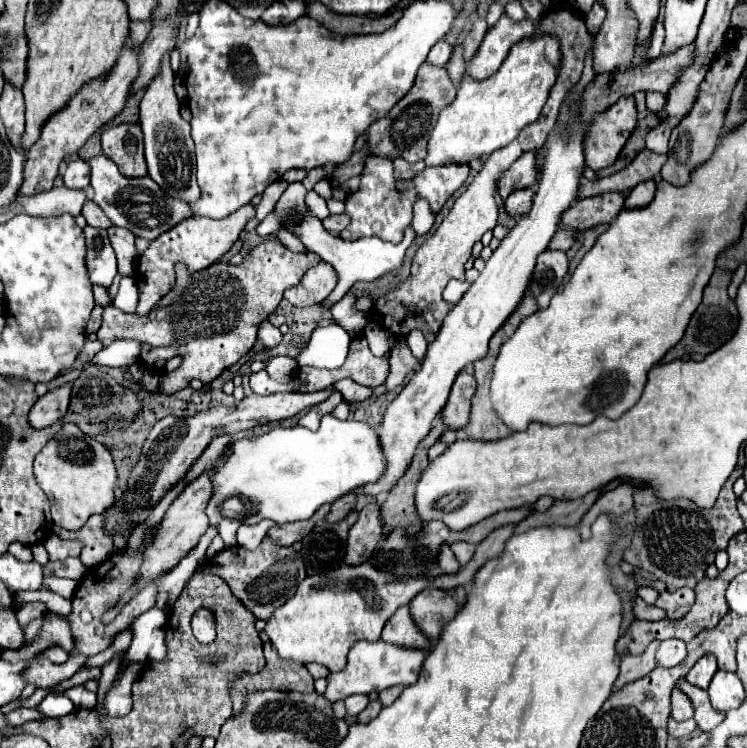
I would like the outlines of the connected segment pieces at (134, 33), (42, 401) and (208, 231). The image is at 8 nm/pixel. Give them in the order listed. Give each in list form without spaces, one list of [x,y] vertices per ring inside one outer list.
[[[146,21],[144,23],[130,23],[130,37],[132,37],[132,41],[144,41],[148,37],[148,33],[150,33],[150,27],[152,25],[148,25]]]
[[[66,383],[58,389],[42,395],[28,415],[30,425],[32,427],[48,427],[48,425],[60,421],[64,417],[64,413],[68,411],[70,393],[72,393],[72,385]]]
[[[252,203],[240,207],[238,211],[230,213],[228,217],[224,219],[212,219],[212,217],[202,217],[202,215],[192,215],[184,221],[180,221],[176,227],[172,227],[170,231],[162,233],[156,241],[150,241],[150,247],[140,255],[140,261],[138,261],[138,273],[140,273],[140,281],[136,283],[138,285],[138,291],[140,291],[140,301],[138,301],[138,309],[136,313],[138,315],[144,315],[148,313],[154,303],[164,295],[168,293],[168,289],[172,289],[174,285],[174,265],[178,261],[186,263],[192,271],[202,271],[206,267],[210,267],[216,259],[220,259],[232,245],[234,241],[238,239],[238,235],[242,233],[244,225],[256,215],[256,209]]]

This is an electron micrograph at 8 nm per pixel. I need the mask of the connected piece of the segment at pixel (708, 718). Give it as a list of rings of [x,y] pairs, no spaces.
[[[686,679],[680,681],[678,687],[690,697],[690,701],[694,705],[694,719],[696,719],[696,723],[702,731],[710,731],[724,721],[724,713],[720,713],[712,707],[708,691],[704,691],[700,687],[694,687],[694,685],[688,685]]]

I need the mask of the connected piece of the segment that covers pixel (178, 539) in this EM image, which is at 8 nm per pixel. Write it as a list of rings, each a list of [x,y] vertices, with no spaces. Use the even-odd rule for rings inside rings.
[[[212,467],[206,469],[198,479],[186,485],[186,489],[176,497],[176,501],[166,511],[162,523],[158,525],[156,537],[152,545],[144,551],[144,565],[142,565],[142,577],[156,577],[164,571],[170,571],[178,565],[178,561],[198,543],[200,535],[208,529],[208,515],[206,507],[214,493],[214,481],[212,481]]]

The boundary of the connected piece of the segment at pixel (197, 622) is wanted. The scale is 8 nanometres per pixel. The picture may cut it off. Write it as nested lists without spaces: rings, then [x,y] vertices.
[[[200,608],[192,615],[191,628],[198,641],[210,644],[216,638],[214,613],[207,608]]]

